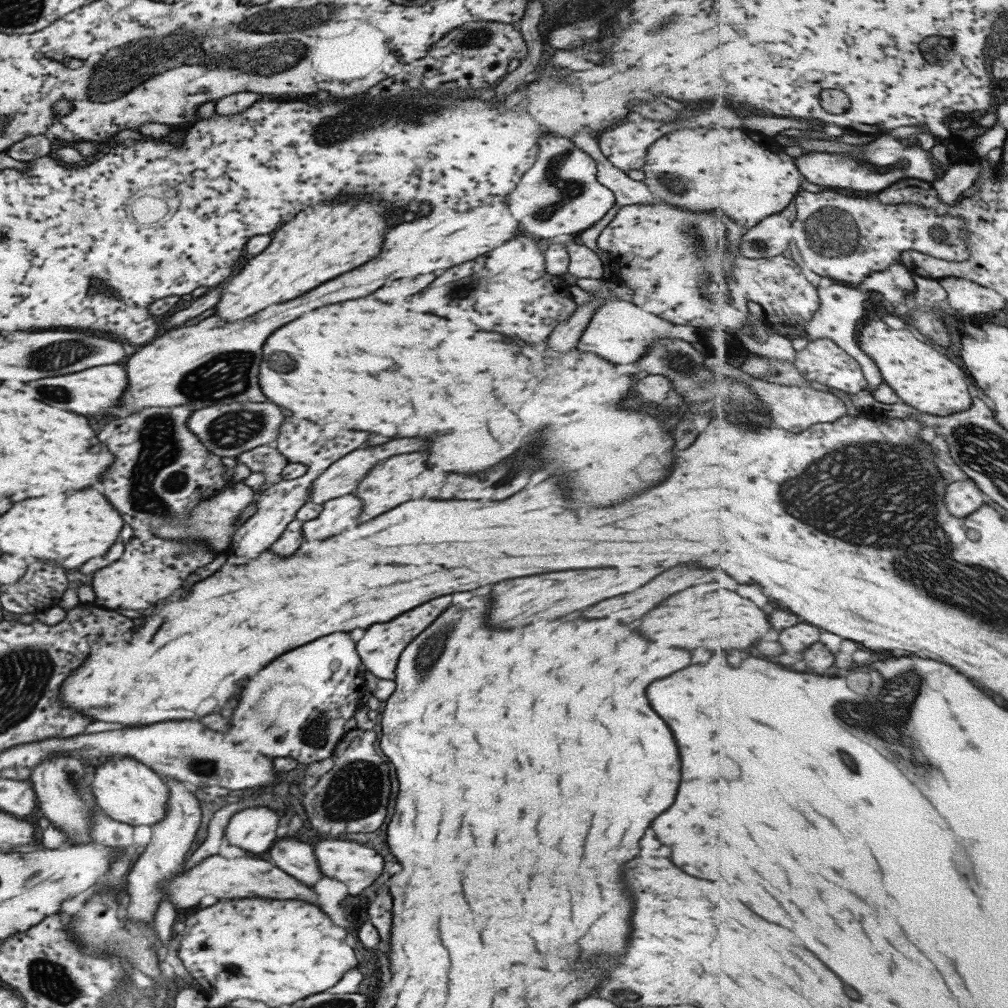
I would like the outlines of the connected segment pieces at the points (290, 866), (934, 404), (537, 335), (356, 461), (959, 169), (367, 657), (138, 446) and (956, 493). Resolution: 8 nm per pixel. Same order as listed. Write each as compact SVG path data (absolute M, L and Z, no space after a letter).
M288 838L288 840L278 840L268 854L278 868L282 868L286 874L298 878L304 884L312 886L316 880L320 880L320 870L312 846Z
M874 320L862 330L862 348L878 362L886 382L906 400L906 404L936 416L950 416L972 408L974 396L970 392L968 374L964 368L946 354L938 352L934 346L916 338L914 332L896 330L886 322Z
M516 234L504 246L490 250L468 264L452 266L452 270L446 270L424 292L410 298L410 304L414 304L412 310L448 320L470 320L480 330L500 332L527 344L544 343L556 326L577 309L577 304L569 293L570 285L562 275L548 274L544 266L545 254L528 238L532 237Z
M367 446L349 452L313 482L307 502L322 504L331 498L354 493L359 482L379 463L378 457L375 448Z
M964 162L964 164L950 166L952 168L948 168L950 172L946 174L946 178L935 182L935 188L940 190L940 198L944 198L944 202L954 206L961 201L962 194L976 184L976 178L980 176L982 166L978 162L972 162L972 164Z
M442 596L442 598L436 598L436 600L430 600L422 606L416 606L416 610L410 610L406 614L400 614L398 618L394 618L392 622L384 622L384 624L376 624L376 626L370 626L364 634L362 640L356 642L356 650L360 655L361 661L366 667L366 671L370 672L378 679L392 680L396 679L395 668L399 661L401 652L412 643L412 640L426 628L430 626L452 602L452 596Z
M151 406L138 413L128 414L128 418L114 418L106 424L106 430L98 432L100 442L106 442L108 450L114 454L112 468L102 478L104 496L122 514L124 522L133 530L154 530L156 527L172 523L186 525L191 510L200 502L220 494L235 484L232 472L222 464L221 457L209 451L199 438L187 428L188 417L194 412L188 406Z
M972 478L965 481L950 483L947 494L947 505L959 518L974 514L980 510L988 500L988 495Z

